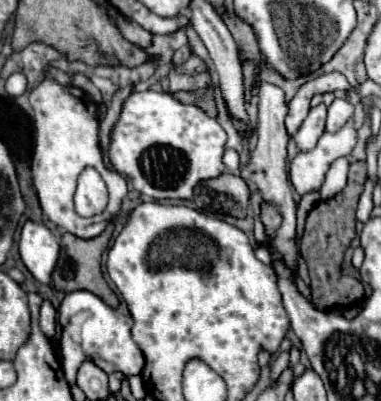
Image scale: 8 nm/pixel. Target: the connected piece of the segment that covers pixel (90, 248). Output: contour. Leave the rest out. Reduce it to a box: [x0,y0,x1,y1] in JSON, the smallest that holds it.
[52,223,118,307]

